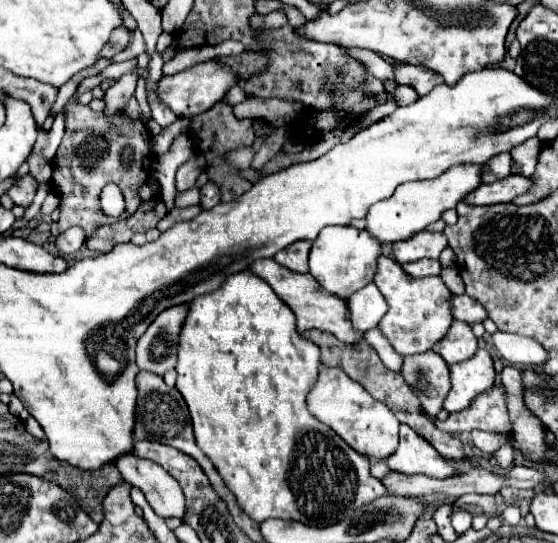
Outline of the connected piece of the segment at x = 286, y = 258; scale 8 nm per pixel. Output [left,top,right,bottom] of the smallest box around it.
[275,242,311,272]

